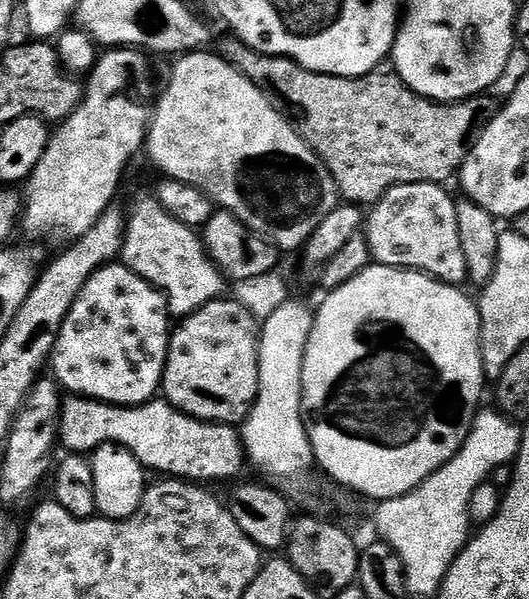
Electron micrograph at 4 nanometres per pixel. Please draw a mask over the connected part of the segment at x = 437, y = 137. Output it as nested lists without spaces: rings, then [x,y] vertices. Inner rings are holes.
[[[229,38],[222,43],[222,58],[244,73],[244,77],[248,77],[248,81],[252,81],[252,85],[256,85],[256,89],[260,89],[260,93],[264,93],[264,97],[268,97],[268,101],[298,128],[302,140],[322,158],[328,173],[332,173],[339,196],[350,205],[373,205],[396,185],[449,184],[449,179],[459,174],[471,143],[484,133],[500,106],[499,100],[494,100],[490,93],[473,95],[458,103],[437,103],[435,99],[425,99],[423,95],[417,95],[386,61],[367,75],[355,79],[321,75],[304,69],[283,55],[265,55],[253,51],[237,38]]]

